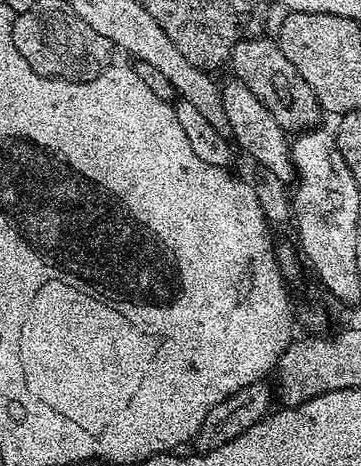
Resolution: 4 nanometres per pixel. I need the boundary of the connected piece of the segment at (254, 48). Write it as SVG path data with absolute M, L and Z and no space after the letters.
M242 38L230 54L228 63L229 66L234 66L233 74L236 78L248 85L248 89L252 89L256 97L260 97L268 113L276 117L276 121L286 132L301 133L319 126L318 118L323 118L324 112L316 101L316 93L312 93L308 81L304 81L304 77L296 73L296 65L292 65L288 57L284 57L273 38Z

